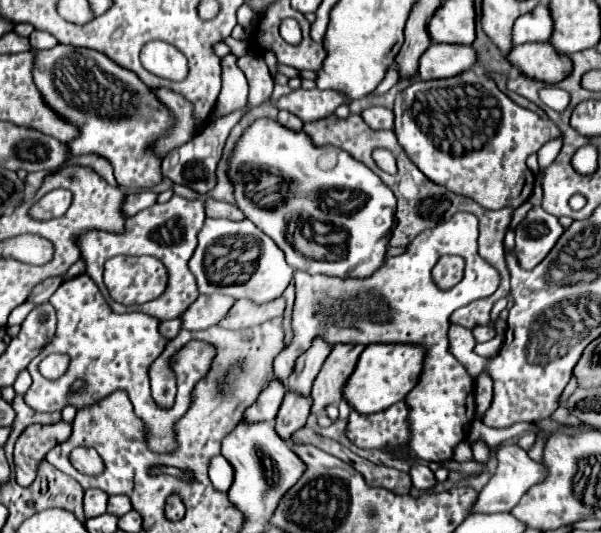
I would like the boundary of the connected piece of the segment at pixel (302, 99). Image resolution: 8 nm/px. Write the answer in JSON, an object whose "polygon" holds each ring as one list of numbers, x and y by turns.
{"polygon":[[298,88,294,92,290,92,288,96,282,96,276,106,280,110,290,110,292,114,296,114,304,124,314,122,314,120,322,120,326,116,330,116,338,106,348,104,350,100,344,94,338,94,338,90,304,90]]}

